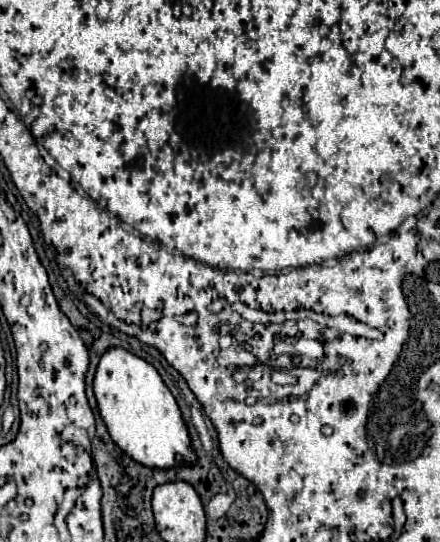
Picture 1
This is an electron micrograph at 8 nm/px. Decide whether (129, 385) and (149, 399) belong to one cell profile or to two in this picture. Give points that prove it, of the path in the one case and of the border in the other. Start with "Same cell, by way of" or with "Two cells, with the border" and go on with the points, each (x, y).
Same cell, by way of (133, 394)

